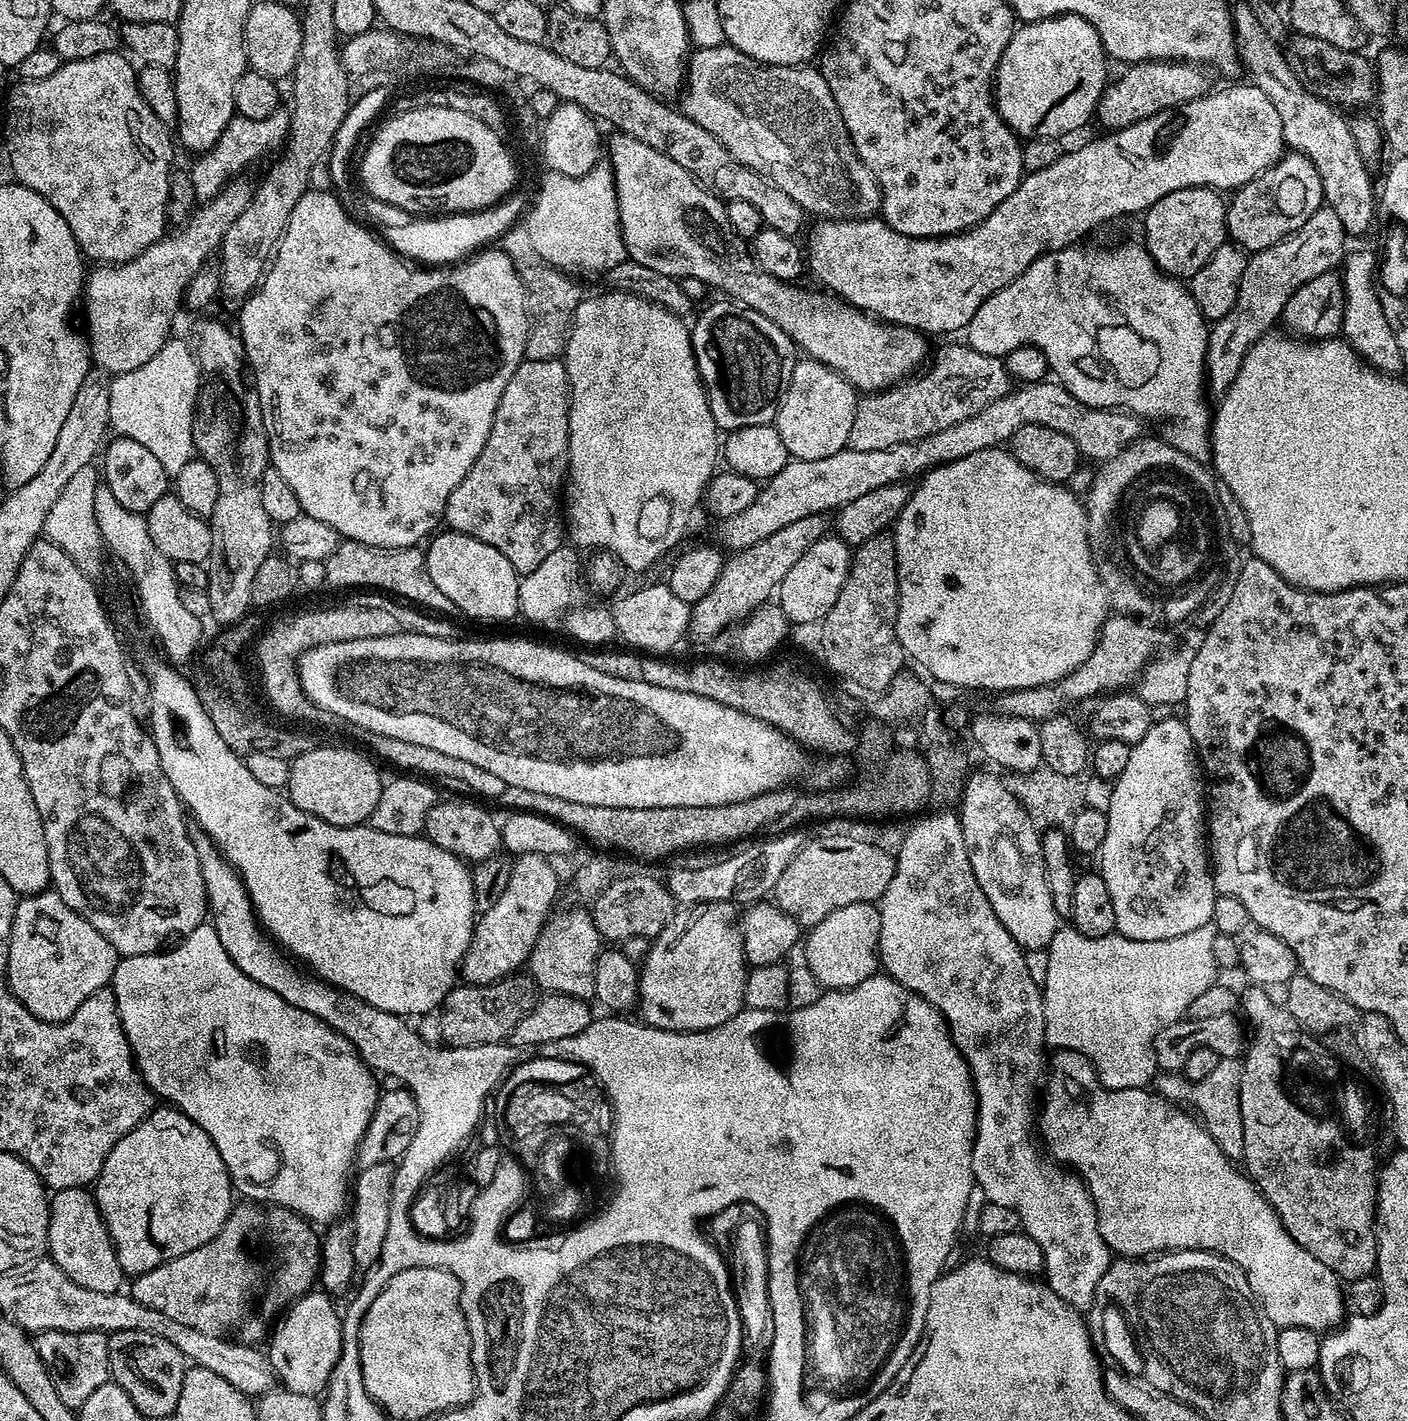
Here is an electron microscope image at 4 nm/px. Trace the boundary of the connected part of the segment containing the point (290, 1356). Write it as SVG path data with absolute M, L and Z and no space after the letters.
M309 1290L287 1305L288 1313L277 1322L273 1332L271 1329L266 1355L283 1391L319 1397L327 1389L338 1358L346 1352L342 1312L339 1307L336 1309L335 1302L324 1290Z

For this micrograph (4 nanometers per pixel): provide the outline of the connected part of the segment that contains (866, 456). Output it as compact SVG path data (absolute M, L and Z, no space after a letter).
M1048 383L1026 384L1017 387L1017 392L1016 389L1010 390L998 402L986 406L986 410L974 414L974 418L966 418L966 422L958 422L958 426L950 426L947 430L940 430L938 434L930 434L921 440L902 442L886 450L854 450L846 447L838 454L830 454L830 458L817 460L789 459L784 468L778 470L778 474L771 476L757 491L754 502L750 502L750 506L746 506L742 514L734 514L734 518L719 525L719 543L725 549L732 548L728 550L733 553L740 552L770 538L774 530L782 530L782 526L790 526L790 522L798 522L819 512L835 513L842 506L854 502L854 498L870 494L870 490L912 482L939 464L966 458L966 454L974 454L978 450L1007 445L1012 435L1022 430L1022 426L1033 424L1058 430L1066 434L1066 438L1070 438L1074 446L1078 446L1081 457L1088 459L1089 456L1095 462L1114 458L1133 440L1141 439L1140 417L1125 410L1092 408L1080 402L1061 383Z

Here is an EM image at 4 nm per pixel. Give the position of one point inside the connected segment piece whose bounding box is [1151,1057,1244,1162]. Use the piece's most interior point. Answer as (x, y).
(1217, 1098)

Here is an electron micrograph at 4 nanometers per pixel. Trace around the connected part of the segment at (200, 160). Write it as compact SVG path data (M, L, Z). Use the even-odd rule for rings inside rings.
M278 110L273 116L266 118L233 116L226 130L222 130L222 138L218 138L218 142L214 142L210 150L199 153L193 159L196 161L190 167L190 175L197 201L207 202L214 199L227 184L231 184L241 175L240 171L247 164L262 159L267 152L275 153L288 139L288 118L289 113L284 110Z

